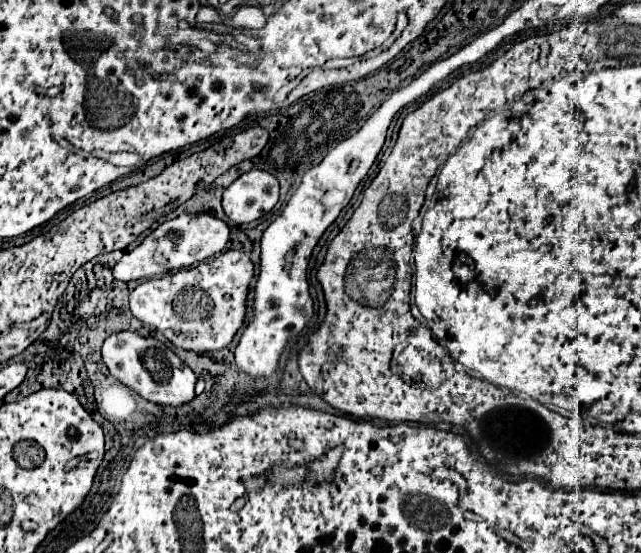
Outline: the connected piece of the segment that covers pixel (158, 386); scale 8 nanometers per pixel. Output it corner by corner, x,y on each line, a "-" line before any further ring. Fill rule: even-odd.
119,331
105,339
101,355
109,373
147,401
179,407
195,397
195,373
165,343
155,337
141,337
135,331

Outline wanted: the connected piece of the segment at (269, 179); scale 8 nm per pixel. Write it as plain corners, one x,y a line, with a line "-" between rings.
251,169
223,193
223,211
233,223
251,223
269,213
279,199
279,181
269,171

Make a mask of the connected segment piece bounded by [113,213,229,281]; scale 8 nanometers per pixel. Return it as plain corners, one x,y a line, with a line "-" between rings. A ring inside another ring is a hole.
195,213
195,215
179,215
161,223
153,229
143,243
135,249
125,251
119,263
113,267
113,277
119,281
137,281
137,279
153,279
161,277
167,271
175,271
181,267
191,267
201,263
215,253
219,253
225,243
229,241
229,227
225,221
209,215
209,213

